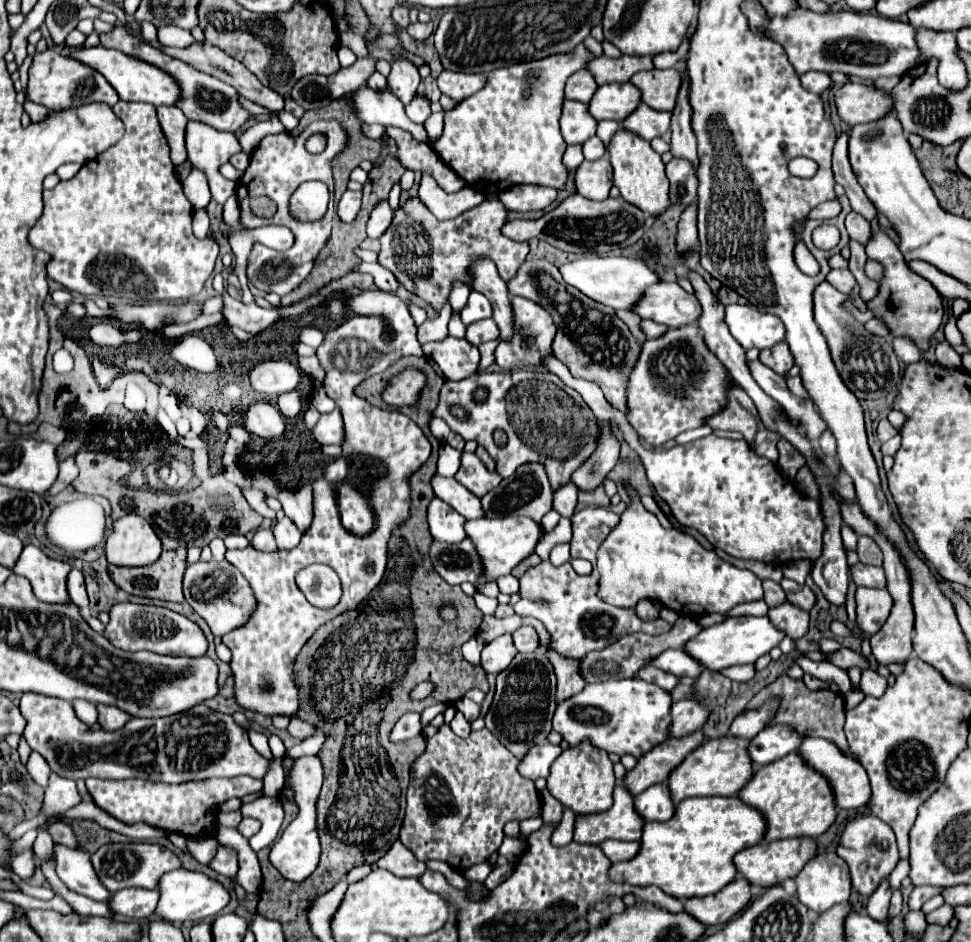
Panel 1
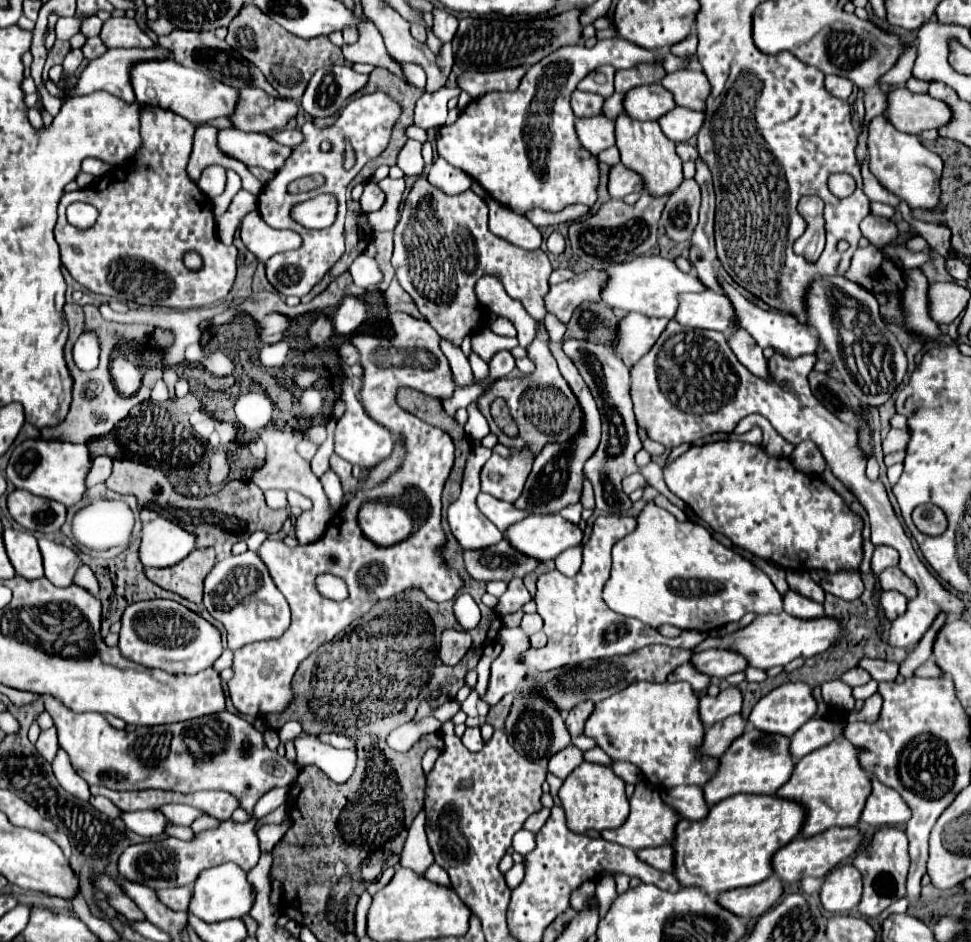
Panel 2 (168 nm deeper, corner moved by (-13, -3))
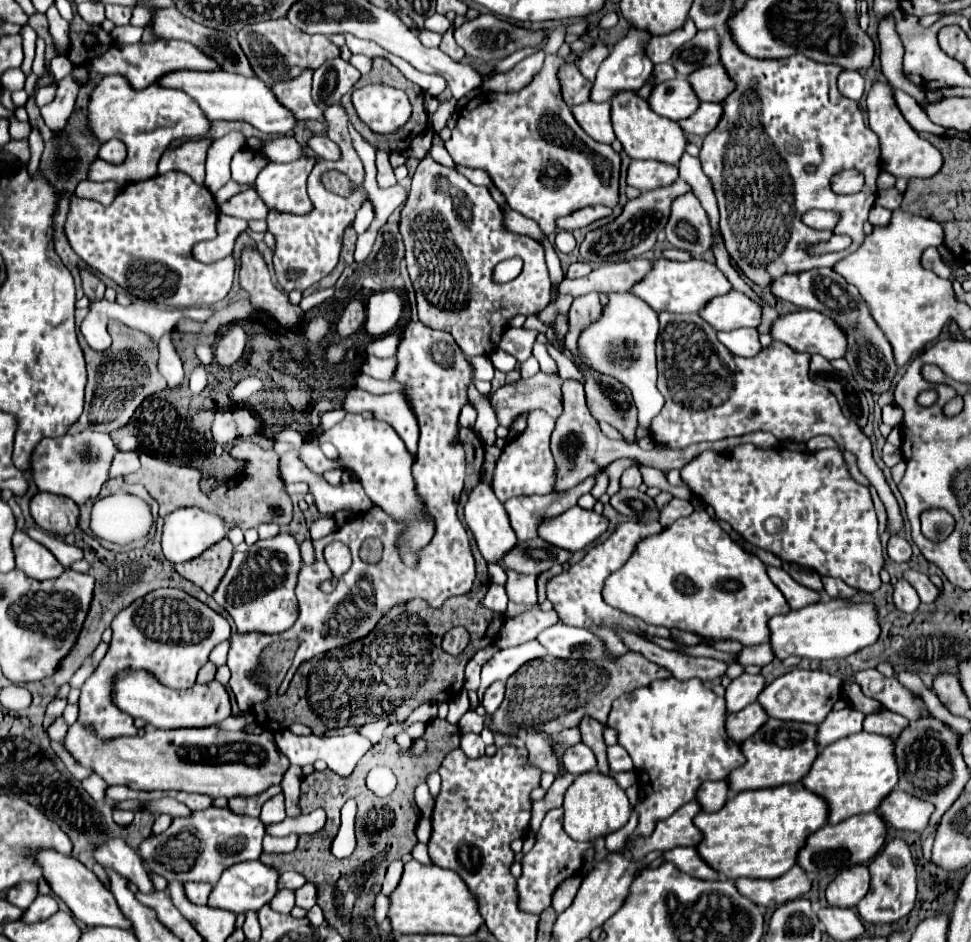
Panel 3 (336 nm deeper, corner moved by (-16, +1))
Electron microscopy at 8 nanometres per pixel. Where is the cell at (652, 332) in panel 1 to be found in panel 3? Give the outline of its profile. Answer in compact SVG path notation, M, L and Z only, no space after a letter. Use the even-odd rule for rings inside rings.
M610 293L610 301L604 307L602 317L592 323L582 335L580 335L580 353L582 357L576 363L586 363L592 369L600 373L608 373L616 377L620 383L624 383L638 407L638 425L650 433L652 419L660 413L664 405L664 397L656 389L656 337L658 337L658 315L650 305L646 305L636 295L626 293Z

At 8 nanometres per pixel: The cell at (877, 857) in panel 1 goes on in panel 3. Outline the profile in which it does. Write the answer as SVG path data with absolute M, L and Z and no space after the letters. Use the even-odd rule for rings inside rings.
M900 837L890 839L884 845L884 849L868 863L868 871L872 877L872 885L864 901L860 901L858 905L858 915L866 923L894 923L900 917L908 915L916 899L916 867L904 839Z

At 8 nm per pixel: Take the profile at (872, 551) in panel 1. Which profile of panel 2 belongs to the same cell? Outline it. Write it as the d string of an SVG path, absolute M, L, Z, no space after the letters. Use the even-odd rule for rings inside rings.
M875 547L871 569L873 575L879 575L887 567L895 567L899 563L899 553L893 547Z

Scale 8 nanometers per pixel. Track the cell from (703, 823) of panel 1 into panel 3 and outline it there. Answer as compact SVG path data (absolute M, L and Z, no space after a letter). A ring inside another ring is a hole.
M800 783L744 791L730 797L720 811L700 811L694 817L694 825L704 837L696 849L704 863L716 869L724 879L776 879L794 867L796 853L804 845L804 839L818 831L826 823L826 817L826 801Z

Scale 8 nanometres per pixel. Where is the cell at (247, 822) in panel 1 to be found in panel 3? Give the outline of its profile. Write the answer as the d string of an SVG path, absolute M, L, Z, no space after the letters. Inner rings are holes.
M276 795L272 799L268 799L262 807L262 815L260 815L260 821L264 825L270 825L270 823L278 823L286 817L286 809L284 809L284 795Z

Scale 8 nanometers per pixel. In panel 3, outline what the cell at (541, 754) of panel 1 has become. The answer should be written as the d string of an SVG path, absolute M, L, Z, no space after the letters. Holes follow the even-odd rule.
M576 743L562 753L562 763L568 773L580 775L580 773L592 771L596 767L596 757L584 743Z

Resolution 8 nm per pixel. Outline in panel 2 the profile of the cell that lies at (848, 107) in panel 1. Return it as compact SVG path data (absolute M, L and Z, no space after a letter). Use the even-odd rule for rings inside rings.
M893 89L887 93L889 107L885 117L903 133L919 135L927 129L939 129L953 117L947 103L929 95L915 95L907 89Z

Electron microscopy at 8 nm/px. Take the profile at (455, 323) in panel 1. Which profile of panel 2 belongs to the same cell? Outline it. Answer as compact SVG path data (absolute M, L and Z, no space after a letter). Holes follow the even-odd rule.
M471 353L471 357L469 357L469 363L471 363L471 369L473 369L473 375L475 375L475 381L483 381L483 379L487 379L489 377L489 365L479 357L479 355L475 355L475 353Z

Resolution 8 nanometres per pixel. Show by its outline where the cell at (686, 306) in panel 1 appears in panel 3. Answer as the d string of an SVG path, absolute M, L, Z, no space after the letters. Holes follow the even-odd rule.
M738 291L726 293L724 297L714 297L714 301L708 301L698 315L716 331L758 327L760 323L760 307Z

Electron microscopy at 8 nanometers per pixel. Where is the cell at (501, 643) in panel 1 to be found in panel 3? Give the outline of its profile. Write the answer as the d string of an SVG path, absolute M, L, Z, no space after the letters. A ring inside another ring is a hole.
M494 681L490 687L488 687L488 693L484 693L484 699L482 699L482 705L486 709L486 713L494 713L500 703L504 699L504 681Z

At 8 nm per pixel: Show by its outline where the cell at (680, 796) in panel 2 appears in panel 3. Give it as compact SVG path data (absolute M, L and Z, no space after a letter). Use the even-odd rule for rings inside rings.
M704 781L700 791L696 791L696 801L708 813L722 809L728 799L728 781Z

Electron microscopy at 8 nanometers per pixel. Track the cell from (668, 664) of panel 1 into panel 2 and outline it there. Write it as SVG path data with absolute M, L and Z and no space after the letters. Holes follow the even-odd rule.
M709 649L709 651L695 653L691 657L691 663L701 673L705 673L709 677L721 677L721 679L747 669L745 657L741 653L727 651L727 649Z

